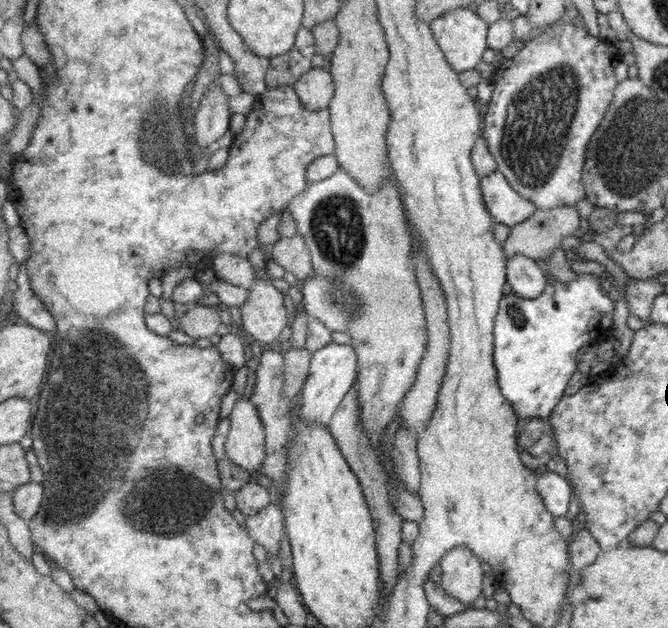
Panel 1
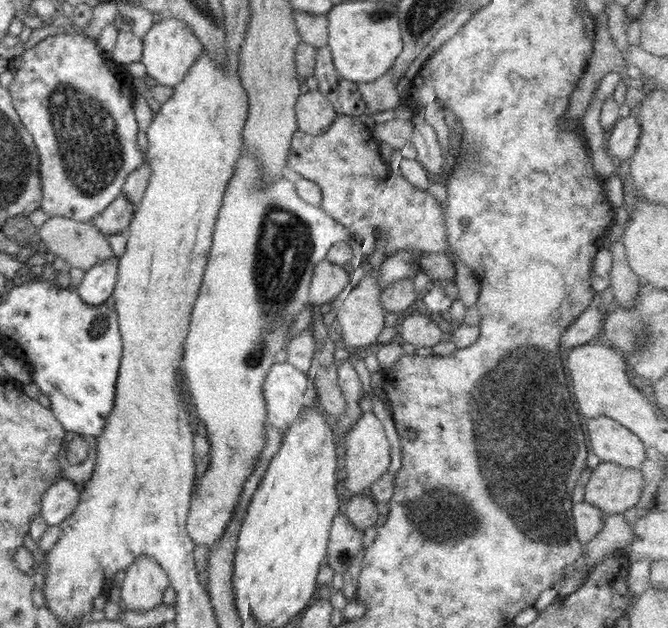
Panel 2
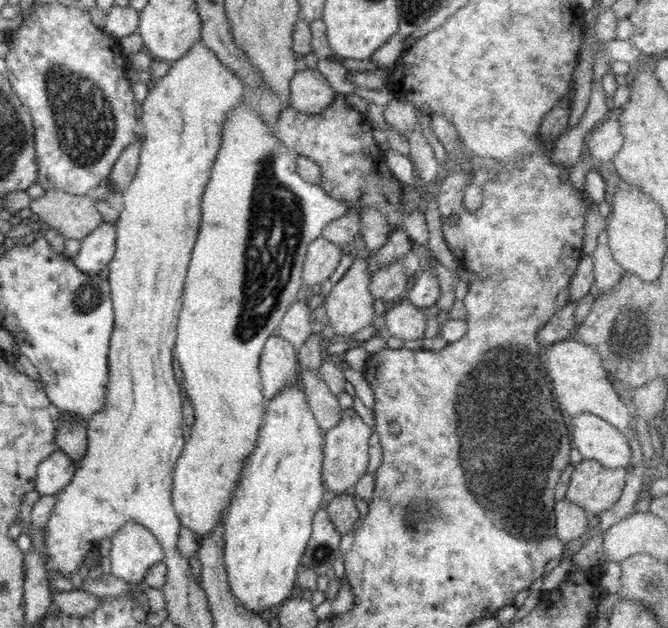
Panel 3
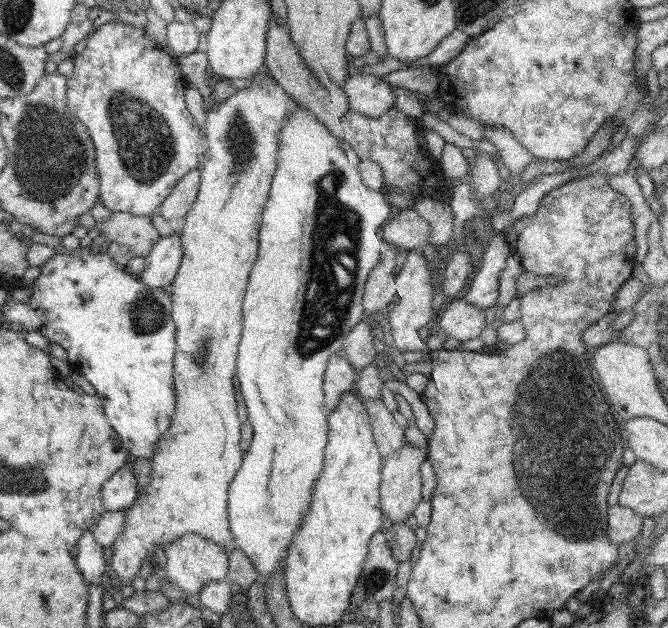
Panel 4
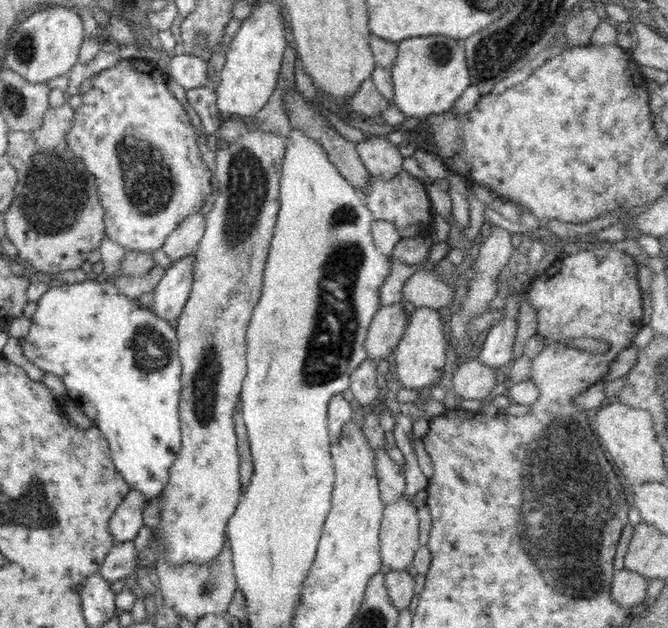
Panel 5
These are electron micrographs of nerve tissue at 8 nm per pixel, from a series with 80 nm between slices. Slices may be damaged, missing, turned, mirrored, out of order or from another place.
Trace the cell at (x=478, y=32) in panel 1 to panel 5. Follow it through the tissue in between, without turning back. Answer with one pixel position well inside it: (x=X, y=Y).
(x=255, y=57)

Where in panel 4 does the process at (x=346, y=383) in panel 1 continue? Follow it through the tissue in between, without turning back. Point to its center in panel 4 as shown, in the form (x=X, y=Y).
(x=338, y=378)

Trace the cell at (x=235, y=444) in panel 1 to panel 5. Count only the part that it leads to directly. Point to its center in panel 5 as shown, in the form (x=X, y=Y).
(x=399, y=534)

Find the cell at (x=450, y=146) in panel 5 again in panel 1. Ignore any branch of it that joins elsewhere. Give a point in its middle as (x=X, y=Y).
(x=107, y=175)

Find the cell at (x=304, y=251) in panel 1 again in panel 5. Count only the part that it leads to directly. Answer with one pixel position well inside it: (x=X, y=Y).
(x=385, y=331)

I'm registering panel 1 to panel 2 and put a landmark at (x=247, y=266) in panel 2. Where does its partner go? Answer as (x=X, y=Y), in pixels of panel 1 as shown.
(x=371, y=247)

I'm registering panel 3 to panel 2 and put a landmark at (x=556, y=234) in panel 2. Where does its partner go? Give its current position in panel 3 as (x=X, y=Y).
(x=542, y=230)

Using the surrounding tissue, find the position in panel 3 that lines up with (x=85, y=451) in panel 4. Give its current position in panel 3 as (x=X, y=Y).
(x=27, y=433)

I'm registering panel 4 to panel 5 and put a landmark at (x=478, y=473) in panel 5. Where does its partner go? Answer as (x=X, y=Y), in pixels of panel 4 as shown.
(x=472, y=413)

